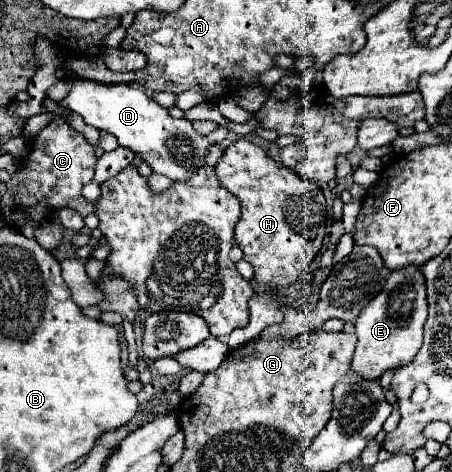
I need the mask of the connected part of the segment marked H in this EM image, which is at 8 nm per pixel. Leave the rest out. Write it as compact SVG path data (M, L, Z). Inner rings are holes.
M238 139L230 143L216 165L216 175L238 201L240 201L240 219L236 223L236 243L244 251L244 259L254 267L254 279L268 283L274 289L288 287L296 283L304 271L308 271L312 259L322 247L326 235L326 199L322 189L316 183L306 181L288 167L276 163L264 149L258 145Z

